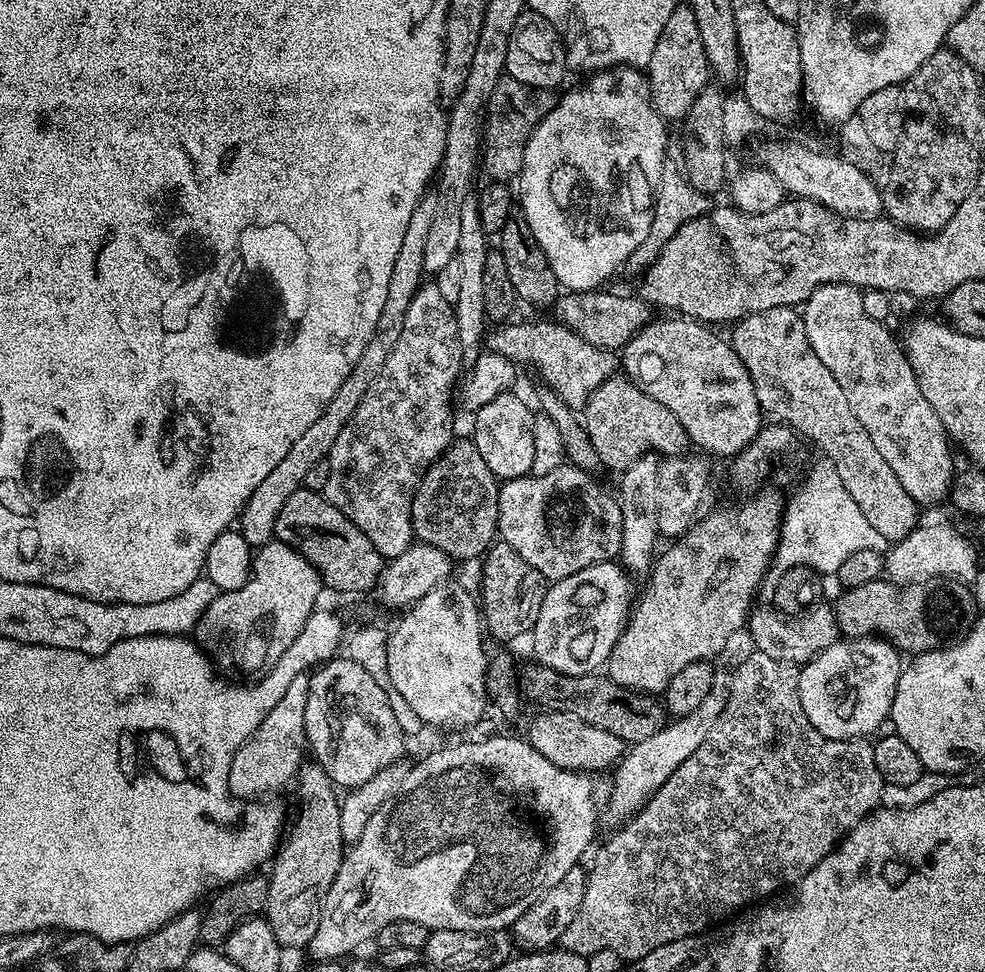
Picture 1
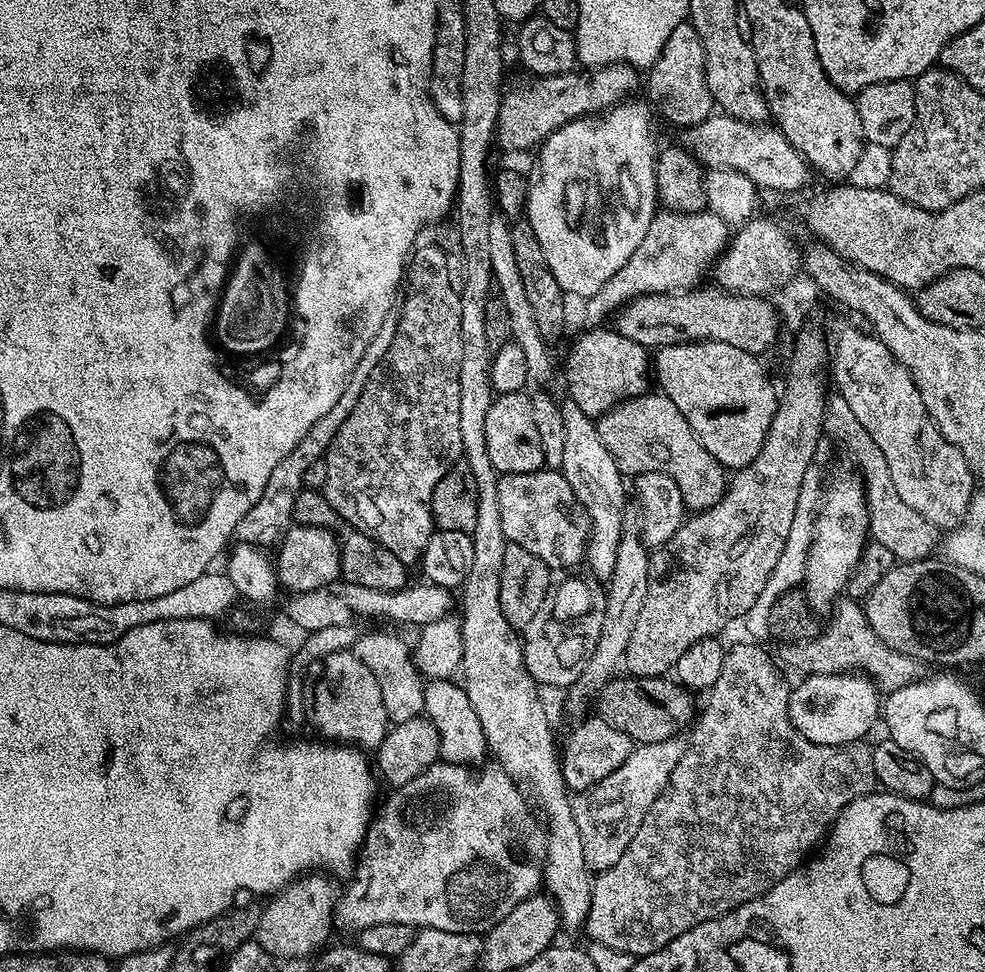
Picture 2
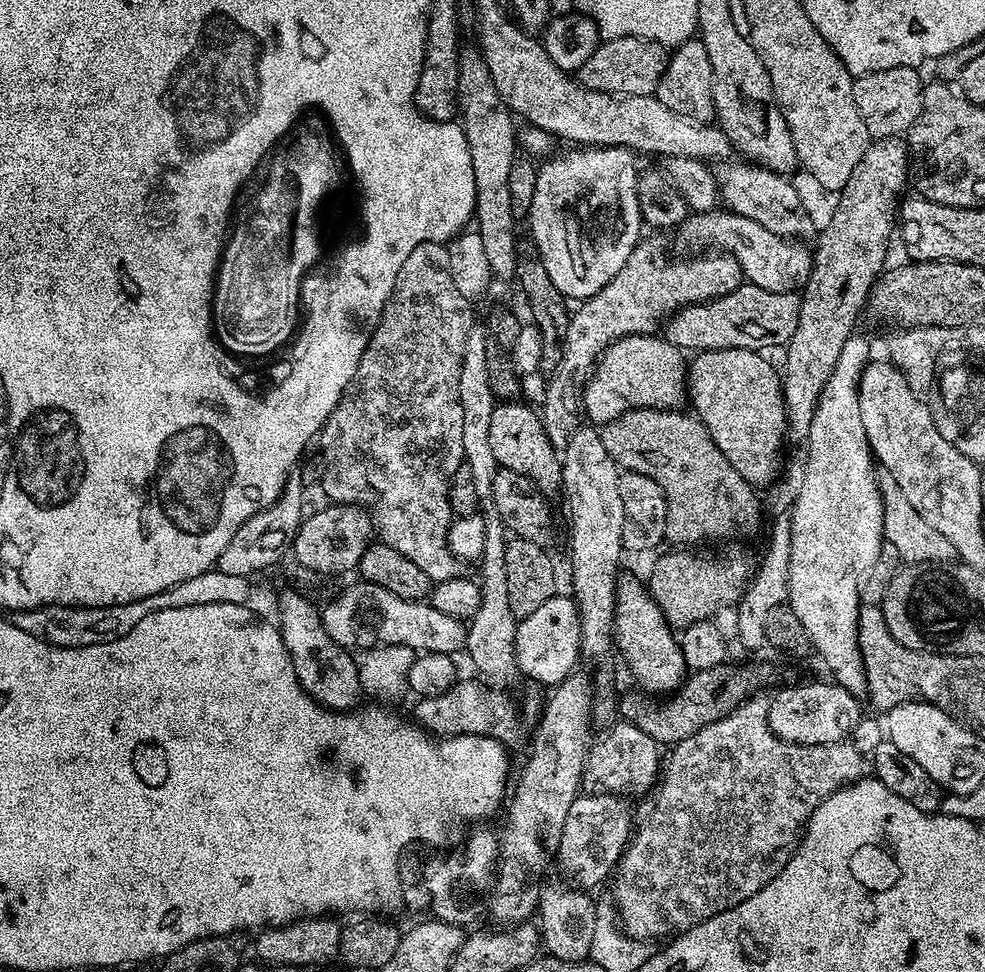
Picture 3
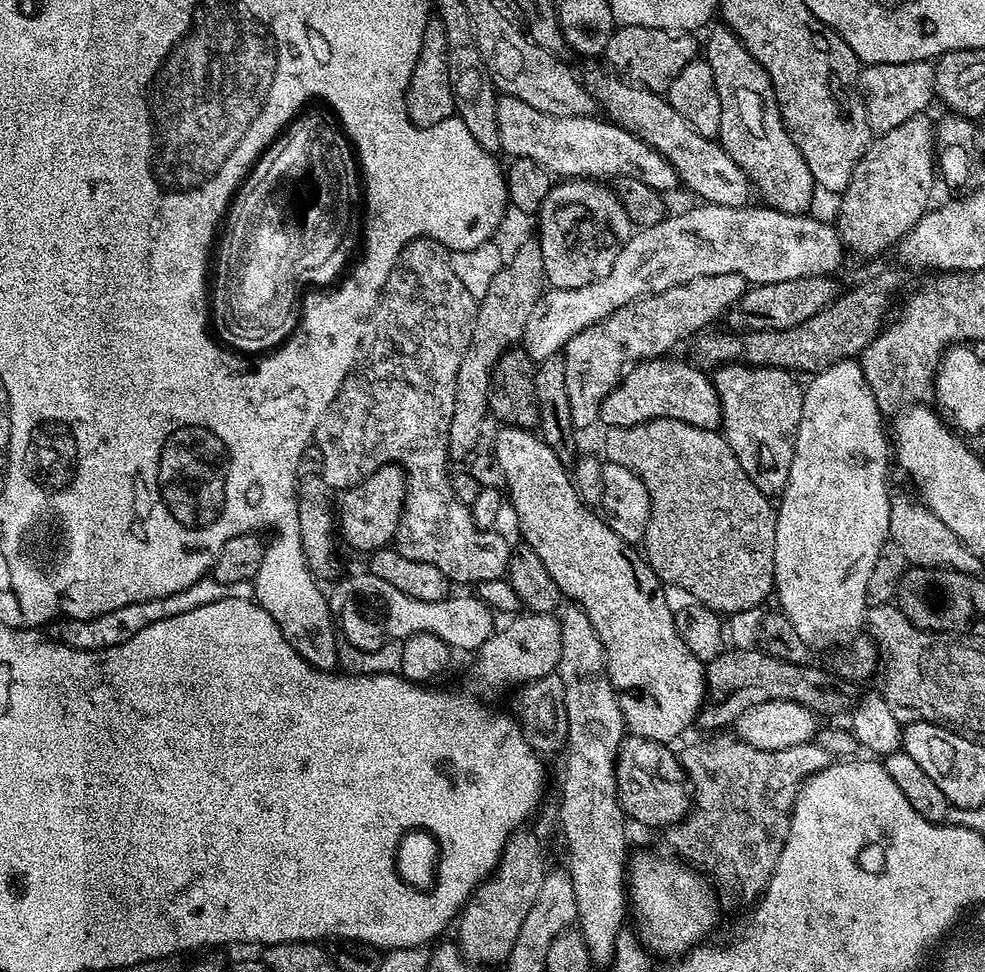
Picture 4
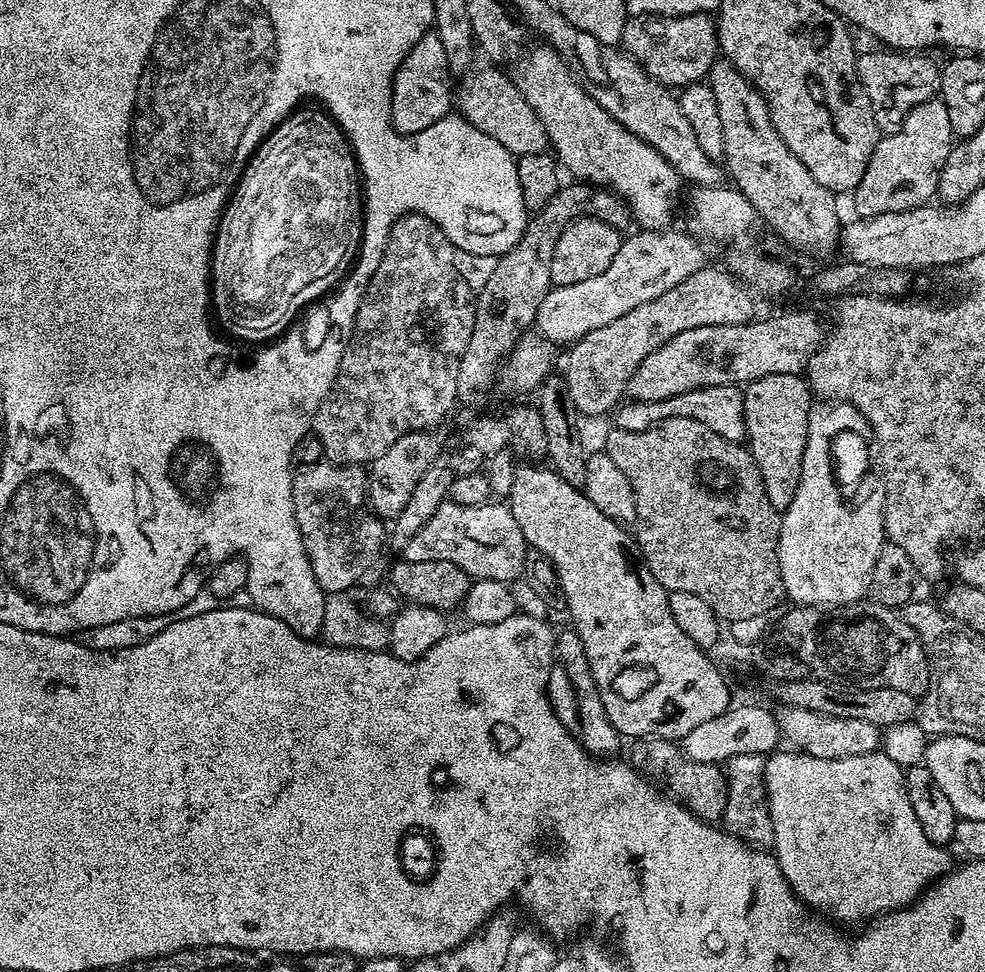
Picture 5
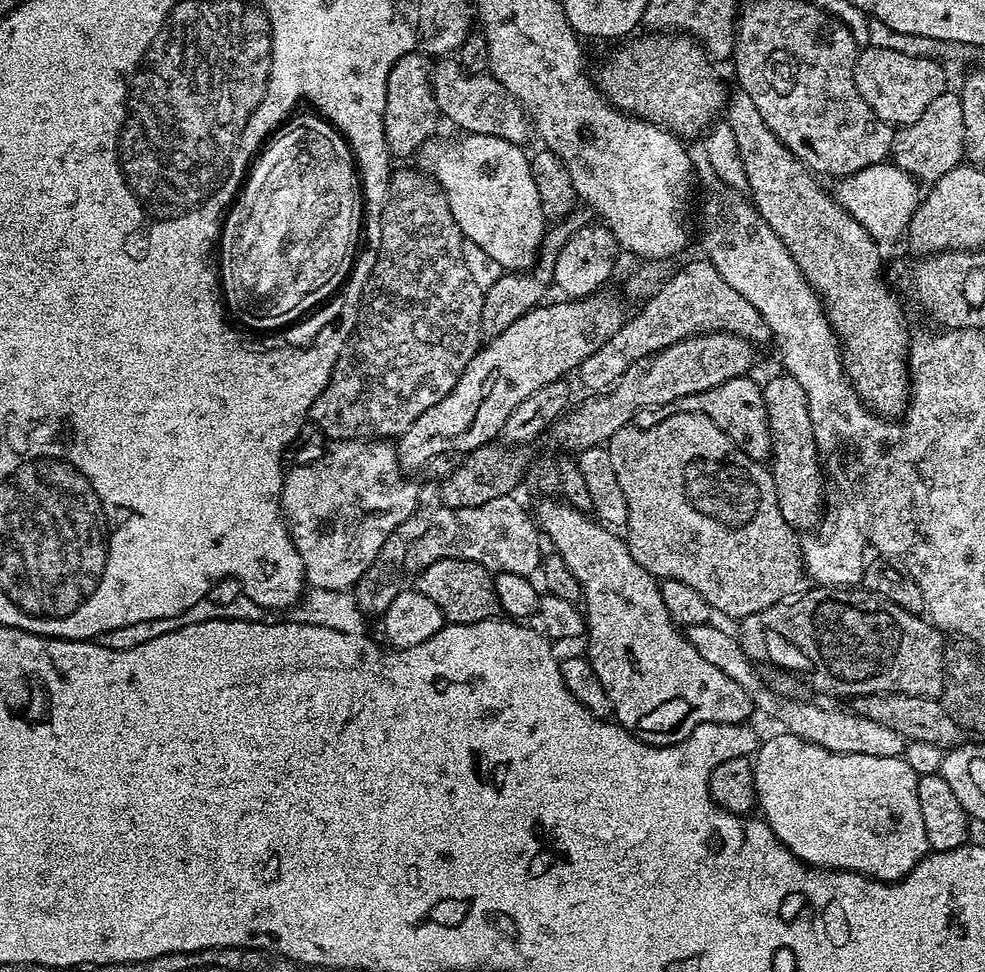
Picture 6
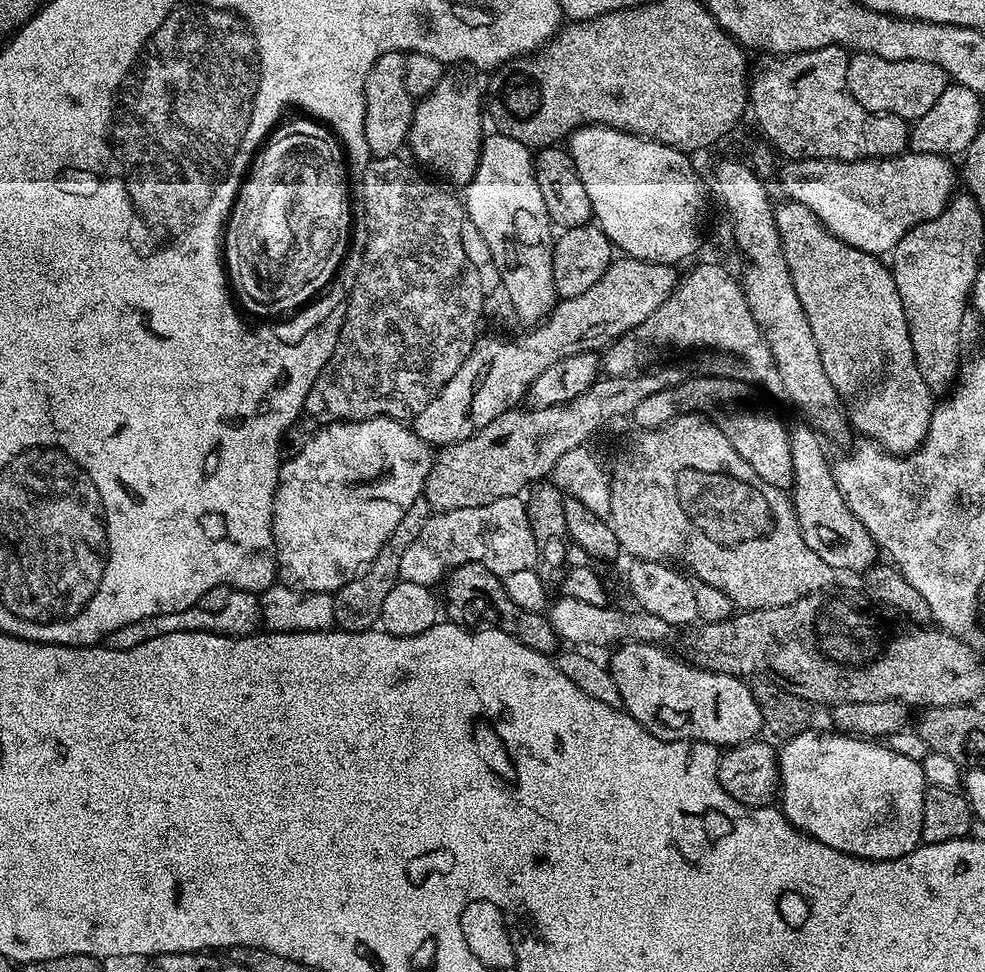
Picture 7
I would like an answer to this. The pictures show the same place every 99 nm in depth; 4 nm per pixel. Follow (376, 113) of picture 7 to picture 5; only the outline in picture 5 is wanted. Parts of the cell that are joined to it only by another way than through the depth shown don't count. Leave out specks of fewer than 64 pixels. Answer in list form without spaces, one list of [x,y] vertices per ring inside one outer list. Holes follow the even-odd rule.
[[[430,30],[416,43],[414,50],[406,54],[396,72],[392,83],[392,125],[403,136],[412,136],[445,119],[451,108],[453,111],[454,77],[448,70],[442,38],[438,38],[435,30]]]

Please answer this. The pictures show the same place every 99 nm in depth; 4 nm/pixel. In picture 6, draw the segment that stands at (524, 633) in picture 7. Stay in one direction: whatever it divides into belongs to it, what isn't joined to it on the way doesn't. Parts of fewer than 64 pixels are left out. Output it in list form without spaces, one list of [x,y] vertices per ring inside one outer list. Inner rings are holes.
[[[442,558],[438,562],[430,562],[430,566],[415,573],[414,588],[438,606],[447,623],[473,624],[493,619],[497,615],[498,605],[492,577],[493,573],[478,562]]]

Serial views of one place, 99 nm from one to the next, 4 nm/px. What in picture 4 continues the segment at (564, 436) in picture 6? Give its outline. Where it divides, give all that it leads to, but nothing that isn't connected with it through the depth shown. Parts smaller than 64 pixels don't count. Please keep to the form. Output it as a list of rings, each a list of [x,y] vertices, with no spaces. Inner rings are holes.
[[[880,272],[857,288],[845,291],[832,304],[814,314],[806,322],[790,330],[723,330],[701,335],[700,356],[705,365],[743,364],[754,368],[787,368],[793,374],[815,374],[838,363],[839,360],[859,357],[864,347],[876,337],[882,327],[880,315],[888,308],[892,295],[900,288],[900,280],[892,272]]]

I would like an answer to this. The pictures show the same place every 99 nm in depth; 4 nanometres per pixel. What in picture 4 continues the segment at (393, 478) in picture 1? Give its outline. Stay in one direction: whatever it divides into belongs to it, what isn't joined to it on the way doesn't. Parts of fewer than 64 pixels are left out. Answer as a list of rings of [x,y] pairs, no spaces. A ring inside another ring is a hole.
[[[421,238],[410,241],[402,250],[394,270],[390,270],[390,278],[386,278],[386,286],[380,291],[380,297],[376,299],[376,305],[372,307],[372,312],[368,316],[360,343],[360,354],[356,358],[356,365],[353,366],[348,377],[342,382],[342,386],[338,390],[334,402],[330,402],[326,414],[322,414],[314,437],[318,450],[322,450],[322,470],[319,475],[324,477],[324,481],[328,483],[329,489],[332,490],[353,488],[359,480],[374,474],[374,470],[378,470],[382,465],[393,462],[399,464],[406,473],[407,484],[404,494],[404,512],[400,515],[394,537],[396,551],[401,552],[406,558],[414,558],[414,562],[430,562],[430,566],[438,566],[438,570],[442,570],[442,574],[446,574],[449,581],[456,583],[457,580],[458,583],[469,584],[469,586],[475,586],[484,580],[501,579],[507,573],[508,563],[513,554],[513,549],[508,548],[507,538],[499,536],[498,531],[481,530],[476,527],[472,518],[471,507],[458,502],[458,498],[452,489],[450,471],[448,472],[448,464],[450,465],[448,439],[450,438],[450,418],[454,418],[454,390],[456,389],[458,368],[466,354],[467,347],[470,346],[470,338],[476,321],[477,303],[478,301],[470,294],[470,290],[466,290],[466,286],[462,286],[462,282],[458,282],[457,276],[454,275],[454,266],[450,266],[449,249],[443,248],[436,240]]]

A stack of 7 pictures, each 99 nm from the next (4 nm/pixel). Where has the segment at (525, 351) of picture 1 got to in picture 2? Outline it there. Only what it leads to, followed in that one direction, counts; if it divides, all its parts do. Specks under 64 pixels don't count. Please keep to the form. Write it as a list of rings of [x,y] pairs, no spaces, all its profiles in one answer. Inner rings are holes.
[[[592,326],[572,344],[568,357],[564,360],[564,380],[568,383],[567,399],[574,401],[582,414],[599,418],[622,401],[635,396],[643,396],[649,391],[650,385],[650,352],[638,342],[630,338],[622,338],[615,330],[604,329],[604,326]]]

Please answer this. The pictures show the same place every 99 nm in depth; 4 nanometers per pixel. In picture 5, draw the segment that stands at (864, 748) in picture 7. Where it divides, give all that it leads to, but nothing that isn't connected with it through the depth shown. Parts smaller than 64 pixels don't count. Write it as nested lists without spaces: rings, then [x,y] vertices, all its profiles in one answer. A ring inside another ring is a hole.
[[[800,750],[780,751],[773,751],[764,762],[768,809],[774,826],[771,847],[774,849],[776,861],[786,878],[786,882],[792,888],[792,893],[804,905],[825,917],[831,918],[833,921],[839,922],[841,925],[856,924],[859,920],[868,922],[875,917],[883,916],[886,912],[894,912],[898,908],[907,908],[909,904],[919,900],[925,888],[929,888],[953,867],[954,861],[948,857],[949,849],[930,842],[930,838],[926,838],[926,834],[922,834],[922,826],[918,826],[918,818],[914,815],[914,806],[910,806],[910,798],[906,794],[905,769],[884,755],[883,751],[879,750],[860,757],[838,758],[837,760],[807,756]]]

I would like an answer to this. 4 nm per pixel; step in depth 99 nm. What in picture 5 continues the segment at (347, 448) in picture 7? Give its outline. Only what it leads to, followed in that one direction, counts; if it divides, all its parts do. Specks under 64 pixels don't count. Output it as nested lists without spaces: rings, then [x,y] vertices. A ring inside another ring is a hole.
[[[321,462],[309,468],[299,469],[292,478],[292,501],[294,518],[302,534],[302,546],[310,558],[314,578],[318,578],[321,588],[328,594],[344,594],[352,588],[372,568],[372,563],[380,556],[386,544],[386,524],[366,503],[368,477],[365,469],[350,464]]]

